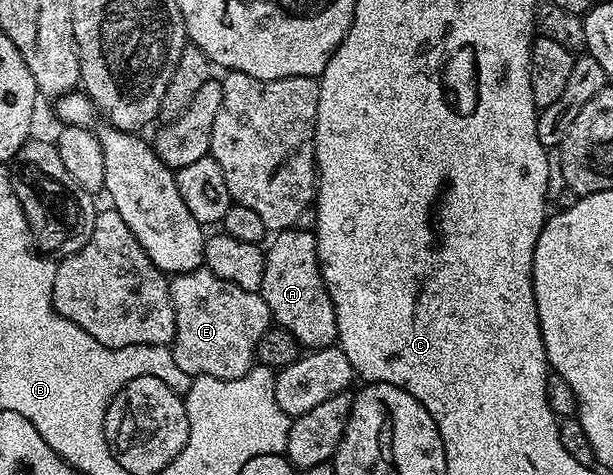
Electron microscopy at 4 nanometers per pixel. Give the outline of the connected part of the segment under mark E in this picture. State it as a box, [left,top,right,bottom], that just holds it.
[168,267,273,380]

